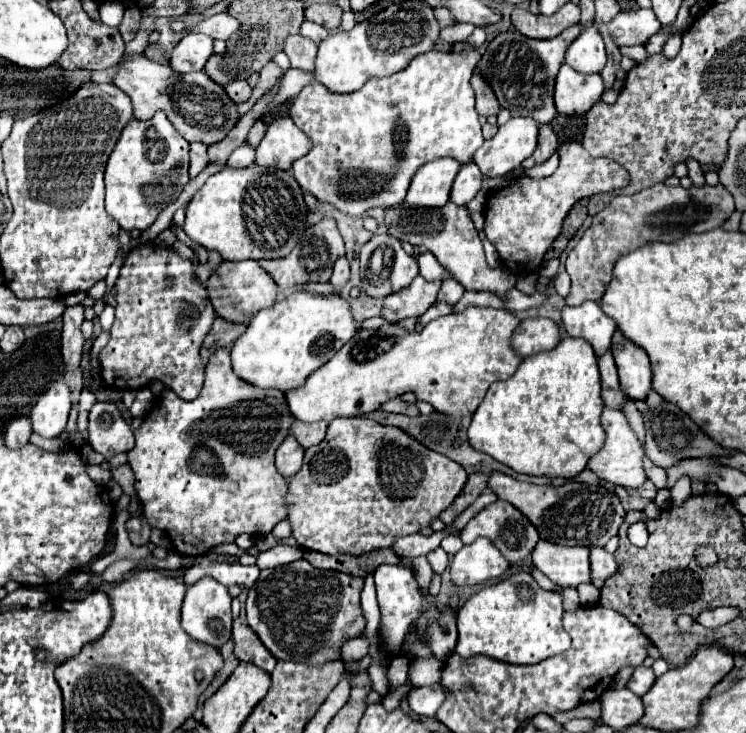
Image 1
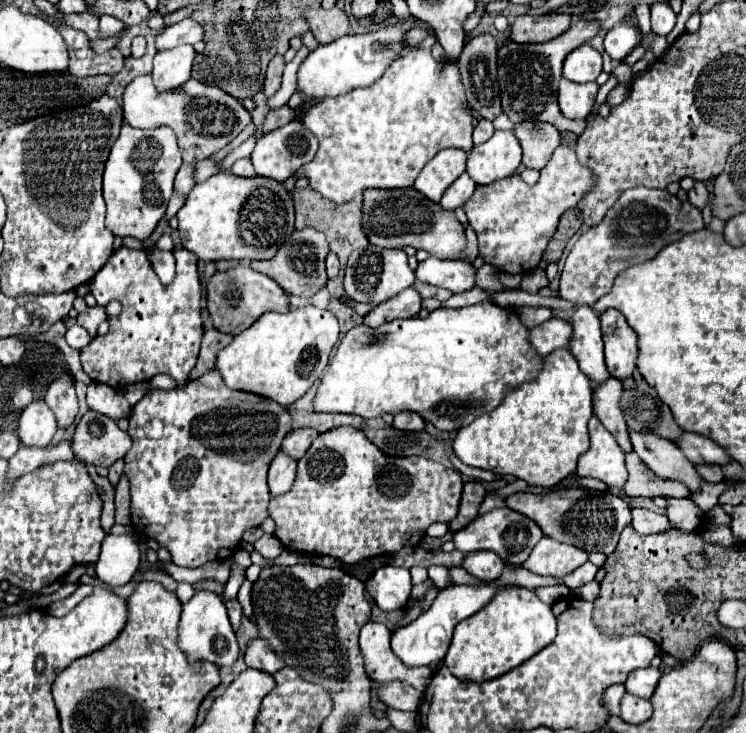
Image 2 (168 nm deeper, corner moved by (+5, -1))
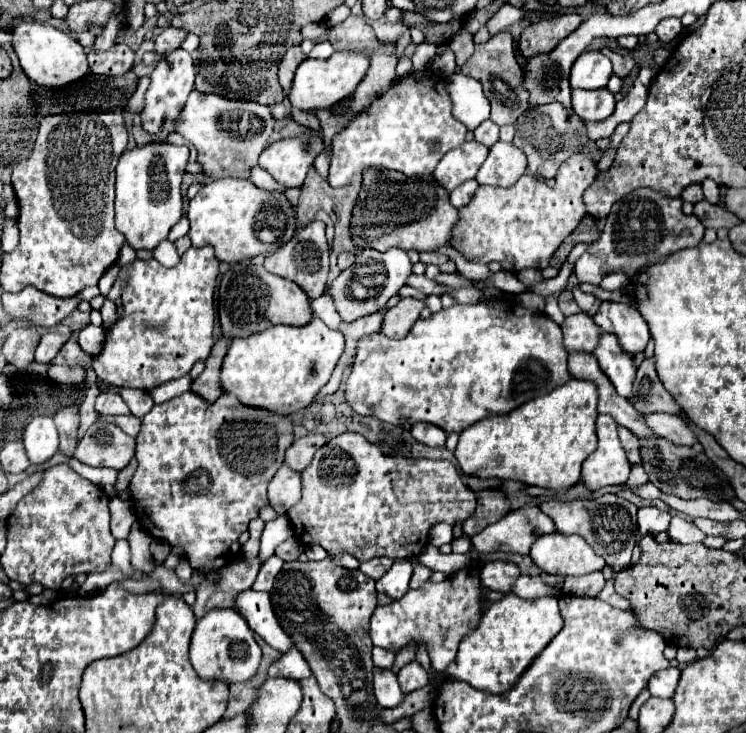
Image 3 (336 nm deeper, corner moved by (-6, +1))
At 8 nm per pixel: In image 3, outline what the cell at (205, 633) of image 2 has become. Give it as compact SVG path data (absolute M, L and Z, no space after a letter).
M234 609L208 611L194 629L189 645L189 659L196 675L204 681L224 681L228 685L248 681L256 675L262 661L262 649L258 647L248 623Z

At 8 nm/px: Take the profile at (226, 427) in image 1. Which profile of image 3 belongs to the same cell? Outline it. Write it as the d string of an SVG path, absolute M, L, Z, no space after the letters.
M186 391L180 397L174 397L166 403L154 405L152 411L148 415L142 417L142 429L136 437L136 459L138 459L138 469L136 475L130 481L130 495L132 495L132 505L138 517L138 523L142 523L142 527L156 539L164 539L168 541L172 547L176 547L178 551L182 551L186 555L186 559L190 561L194 571L200 573L212 573L222 569L224 565L232 563L240 551L238 551L238 537L248 529L248 523L252 519L258 517L260 507L268 505L268 497L266 497L266 487L270 483L270 479L274 477L274 473L280 469L280 465L284 463L284 453L286 449L292 445L292 421L288 417L264 411L264 409L254 409L254 407L246 407L242 405L236 397L224 393L220 395L220 399L216 403L206 403L204 399L200 399L196 393Z

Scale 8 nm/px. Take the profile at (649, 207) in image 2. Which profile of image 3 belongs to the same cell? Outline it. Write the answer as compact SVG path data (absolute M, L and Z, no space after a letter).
M636 189L614 203L600 239L590 243L590 249L576 261L574 271L580 283L598 285L608 273L634 273L644 269L656 257L672 255L686 247L696 247L702 241L702 235L704 225L700 225L698 217L684 215L680 211L680 199L662 197L652 189Z

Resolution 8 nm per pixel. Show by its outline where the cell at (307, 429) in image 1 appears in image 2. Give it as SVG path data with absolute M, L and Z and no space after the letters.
M303 427L303 429L295 429L291 431L285 439L283 439L283 445L281 445L281 451L285 451L287 455L291 455L293 459L301 459L305 455L305 451L309 449L311 441L317 437L319 433L315 429L309 429L309 427Z

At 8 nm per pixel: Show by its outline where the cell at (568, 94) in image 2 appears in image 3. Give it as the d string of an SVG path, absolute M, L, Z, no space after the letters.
M608 89L572 91L572 109L584 121L602 121L614 113L614 95Z

